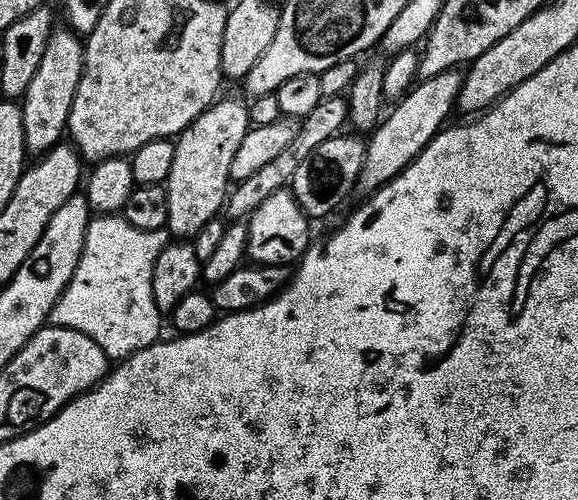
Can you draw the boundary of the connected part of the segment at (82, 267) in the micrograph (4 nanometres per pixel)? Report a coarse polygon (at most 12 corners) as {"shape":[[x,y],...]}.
{"shape":[[88,219],[51,324],[115,362],[160,339],[166,228]]}

